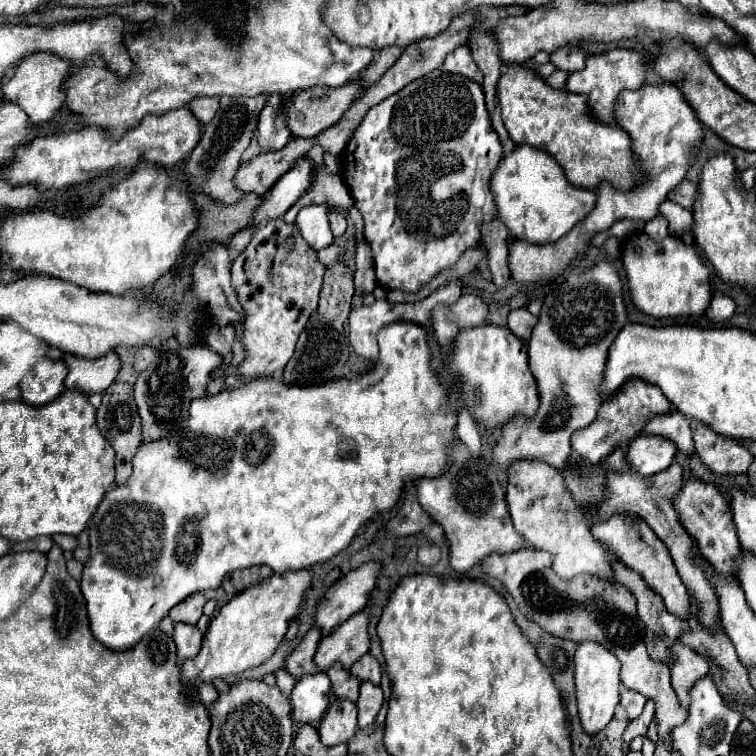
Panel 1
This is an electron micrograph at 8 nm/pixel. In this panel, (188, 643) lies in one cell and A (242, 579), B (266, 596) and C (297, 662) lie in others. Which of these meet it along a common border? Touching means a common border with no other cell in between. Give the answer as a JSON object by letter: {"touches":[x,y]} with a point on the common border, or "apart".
{"A":"apart","B":{"touches":[198,651]},"C":"apart"}

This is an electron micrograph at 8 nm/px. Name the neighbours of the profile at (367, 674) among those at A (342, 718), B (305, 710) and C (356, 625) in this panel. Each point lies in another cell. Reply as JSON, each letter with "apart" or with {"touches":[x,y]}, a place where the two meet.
{"A":"apart","B":"apart","C":{"touches":[357,660]}}

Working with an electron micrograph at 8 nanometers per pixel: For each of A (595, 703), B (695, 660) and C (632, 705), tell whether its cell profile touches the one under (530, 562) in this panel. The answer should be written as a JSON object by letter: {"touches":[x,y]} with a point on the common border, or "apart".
{"A":{"touches":[611,653]},"B":{"touches":[672,689]},"C":{"touches":[636,692]}}

